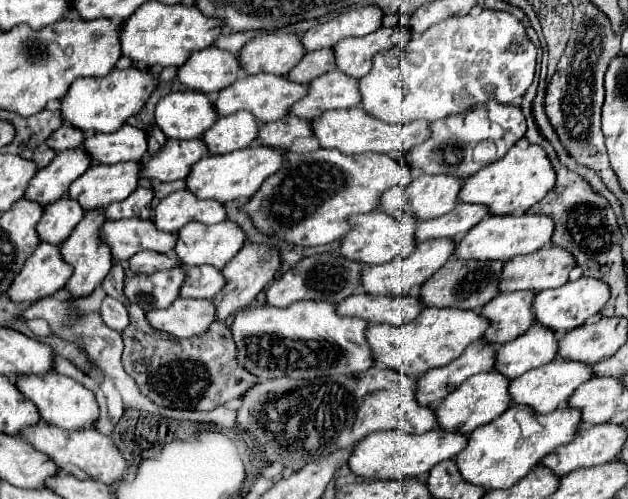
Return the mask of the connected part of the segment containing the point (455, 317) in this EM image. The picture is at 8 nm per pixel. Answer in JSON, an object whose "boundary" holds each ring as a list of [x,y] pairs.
{"boundary":[[[423,308],[419,318],[403,326],[387,326],[387,324],[371,324],[365,330],[365,338],[369,342],[373,360],[391,368],[399,374],[419,378],[431,368],[439,368],[455,360],[471,342],[479,340],[487,330],[487,320],[473,310],[459,308]]]}

